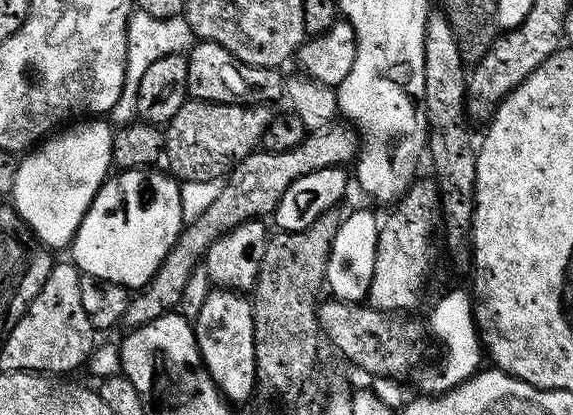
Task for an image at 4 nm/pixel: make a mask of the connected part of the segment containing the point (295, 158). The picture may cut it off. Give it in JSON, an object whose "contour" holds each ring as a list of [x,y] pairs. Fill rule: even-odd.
{"contour":[[[335,124],[327,130],[307,133],[306,139],[296,144],[296,148],[279,154],[258,148],[253,154],[244,156],[244,160],[235,162],[233,170],[221,183],[223,186],[219,188],[218,195],[191,222],[189,219],[183,225],[168,256],[164,256],[150,283],[141,287],[131,297],[126,309],[125,325],[128,324],[127,327],[130,328],[143,326],[162,314],[177,311],[182,304],[188,276],[192,276],[195,268],[205,259],[207,248],[242,222],[257,219],[259,216],[273,215],[280,196],[284,196],[284,192],[288,192],[288,188],[293,182],[300,180],[300,176],[308,176],[308,172],[320,172],[320,168],[345,167],[346,162],[353,163],[358,157],[360,138],[349,125],[346,126]]]}

